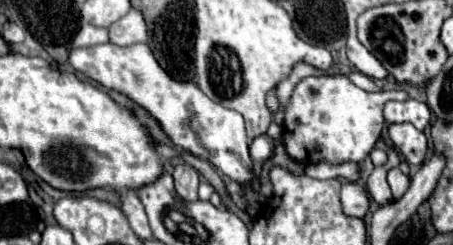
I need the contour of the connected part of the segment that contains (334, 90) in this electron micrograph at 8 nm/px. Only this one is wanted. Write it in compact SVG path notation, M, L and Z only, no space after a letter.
M344 75L336 77L306 77L302 79L284 109L284 129L282 141L286 153L304 165L310 163L330 163L340 165L346 161L360 163L376 145L382 127L384 115L382 109L388 101L406 101L410 95L402 89L366 93Z

